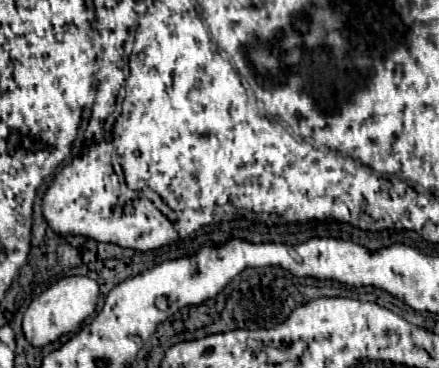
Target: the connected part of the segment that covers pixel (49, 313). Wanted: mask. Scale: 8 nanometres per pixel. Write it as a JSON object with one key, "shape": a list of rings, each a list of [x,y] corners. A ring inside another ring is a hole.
{"shape":[[[68,276],[50,286],[46,292],[42,292],[38,298],[34,298],[24,312],[22,330],[26,340],[32,346],[46,346],[54,340],[58,340],[64,334],[74,332],[86,318],[90,318],[96,310],[98,302],[98,284],[96,280],[88,276]]]}

